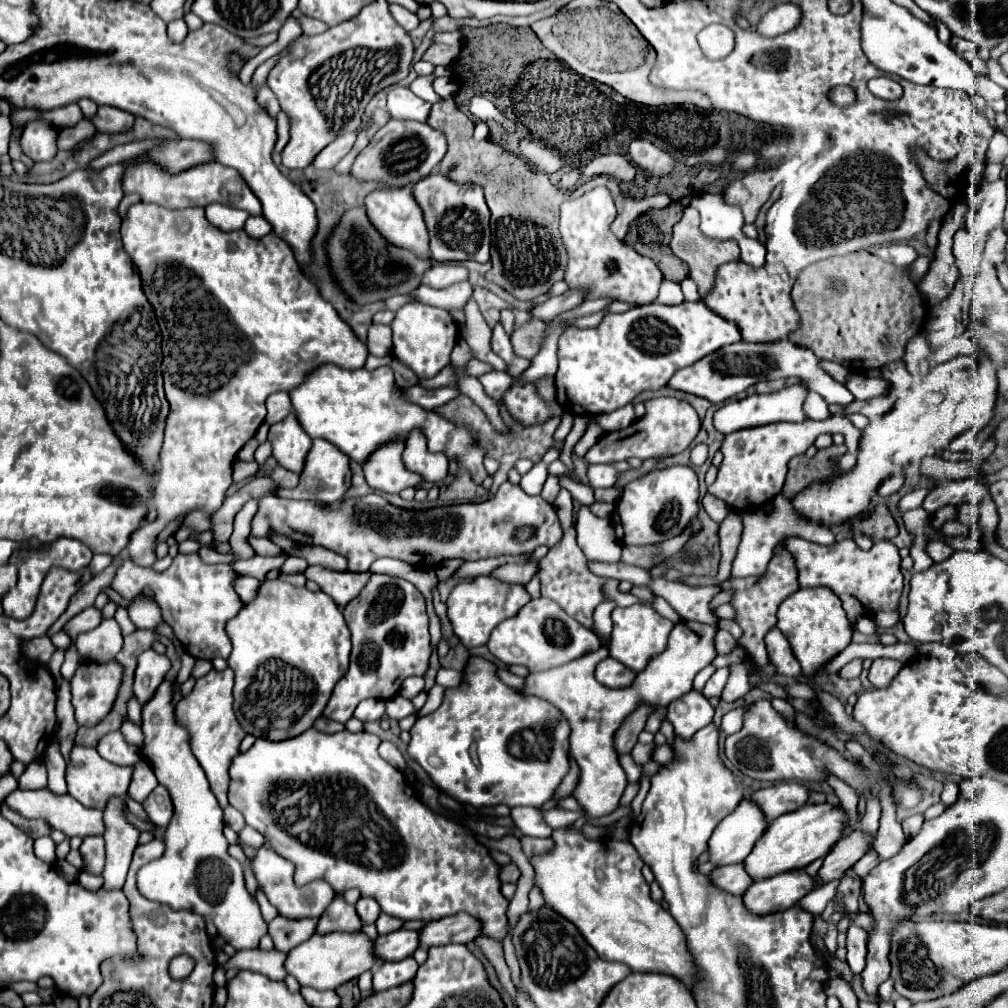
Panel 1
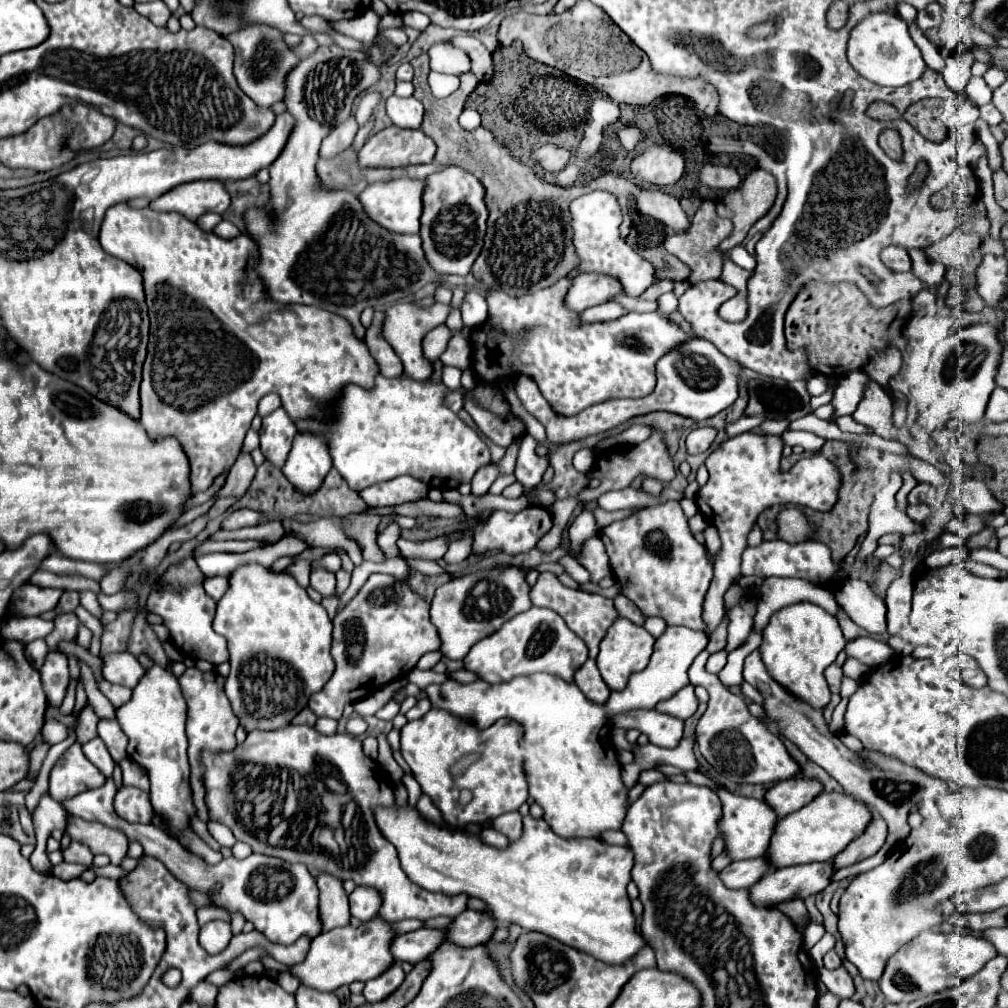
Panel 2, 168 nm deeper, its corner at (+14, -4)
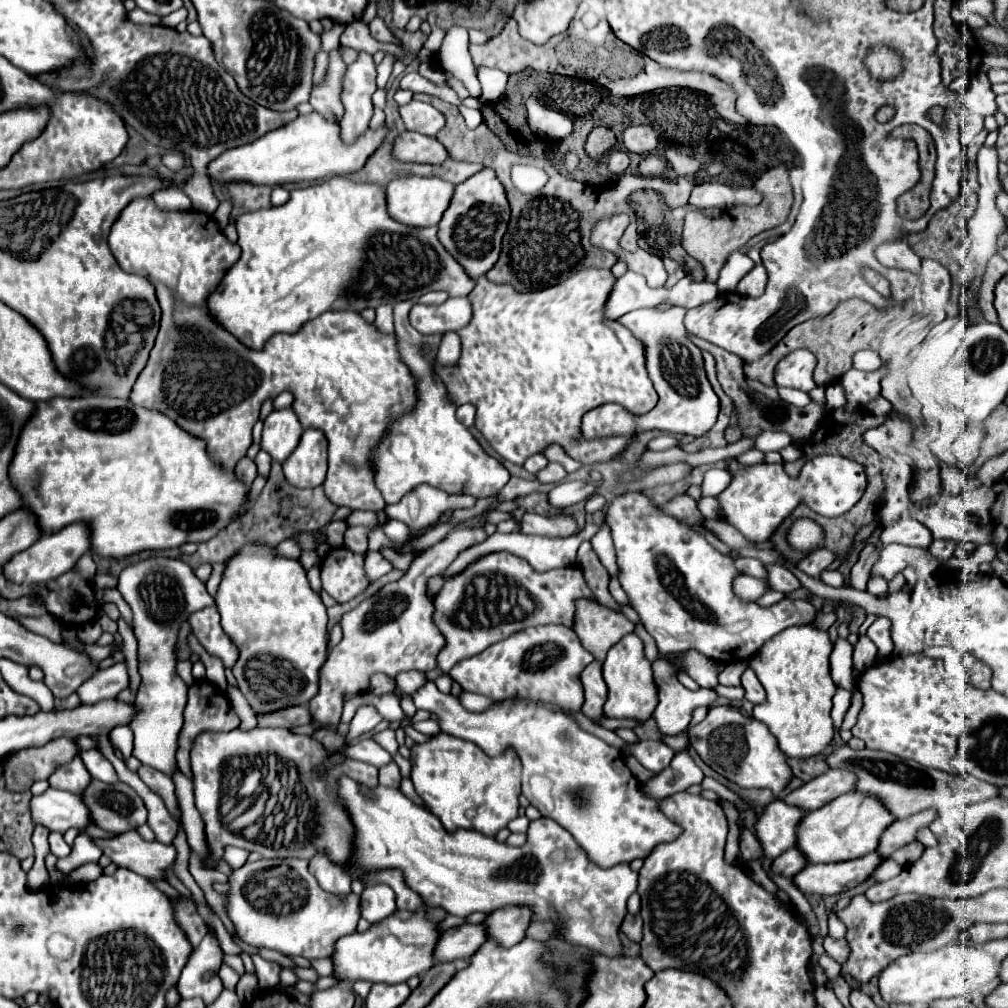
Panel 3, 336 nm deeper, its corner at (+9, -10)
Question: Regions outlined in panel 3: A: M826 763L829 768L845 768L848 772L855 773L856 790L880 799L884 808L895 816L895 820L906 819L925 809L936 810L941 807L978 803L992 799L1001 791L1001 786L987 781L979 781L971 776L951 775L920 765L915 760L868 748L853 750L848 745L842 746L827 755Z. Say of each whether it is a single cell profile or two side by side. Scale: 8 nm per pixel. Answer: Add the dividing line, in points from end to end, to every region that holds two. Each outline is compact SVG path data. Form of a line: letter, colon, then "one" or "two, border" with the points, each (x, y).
A: one

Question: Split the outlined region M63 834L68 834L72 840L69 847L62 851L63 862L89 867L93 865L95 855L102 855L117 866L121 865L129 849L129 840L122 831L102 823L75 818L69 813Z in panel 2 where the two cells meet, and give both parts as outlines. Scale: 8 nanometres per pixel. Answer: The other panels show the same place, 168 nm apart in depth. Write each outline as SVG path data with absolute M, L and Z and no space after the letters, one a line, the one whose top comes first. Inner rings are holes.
M69 813L63 834L68 834L73 841L87 845L94 855L107 856L116 866L121 865L129 849L129 840L122 831L106 827L102 823L75 818Z
M73 841L70 843L69 847L62 851L63 853L63 862L68 862L72 864L81 864L87 867L93 865L92 859L94 854L90 851L90 848L87 845L78 843L78 841Z

